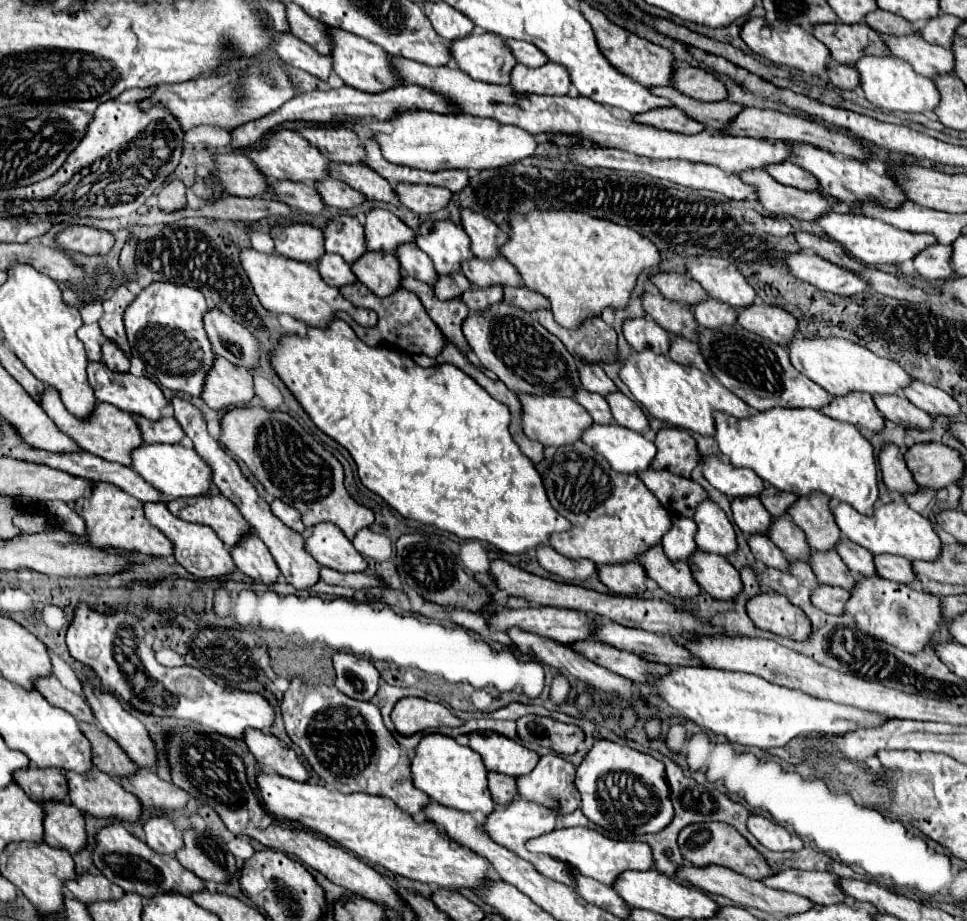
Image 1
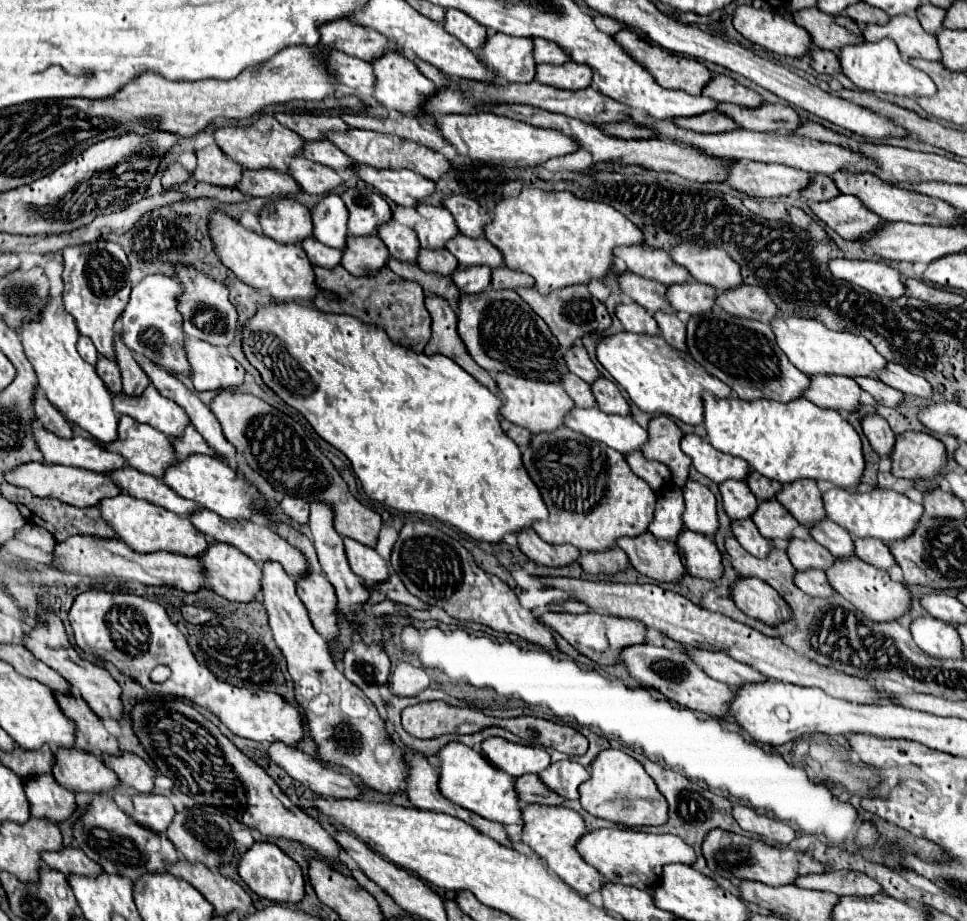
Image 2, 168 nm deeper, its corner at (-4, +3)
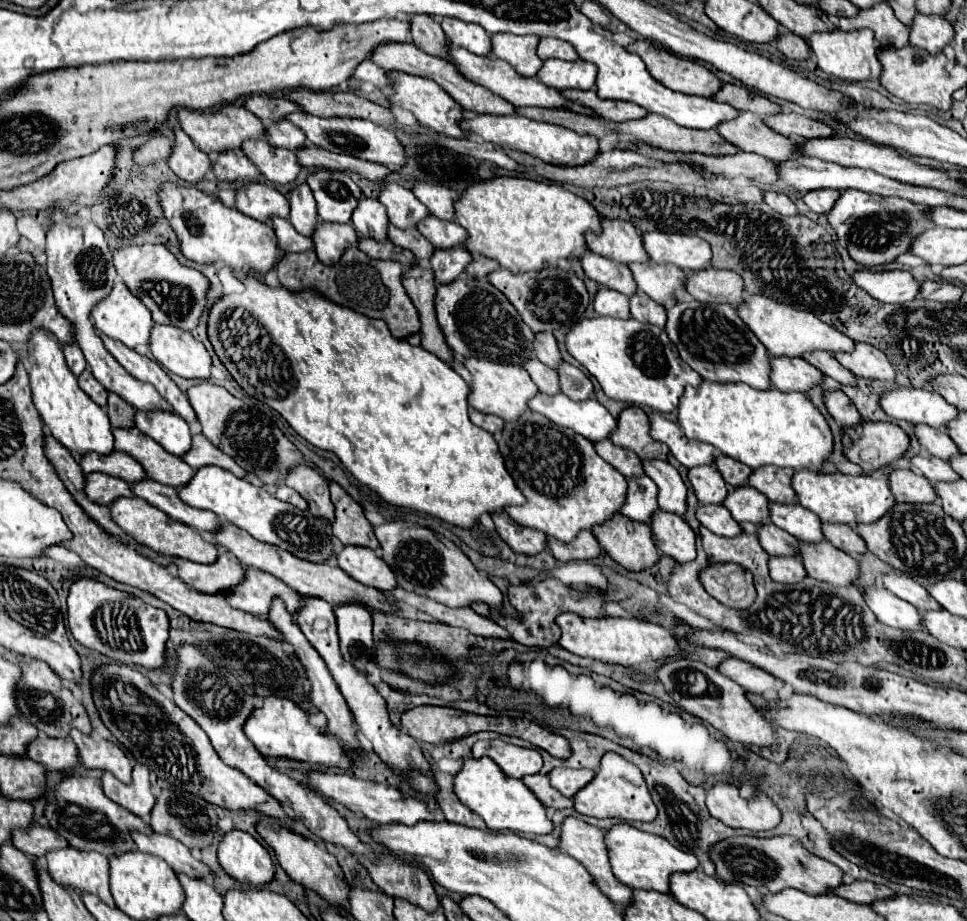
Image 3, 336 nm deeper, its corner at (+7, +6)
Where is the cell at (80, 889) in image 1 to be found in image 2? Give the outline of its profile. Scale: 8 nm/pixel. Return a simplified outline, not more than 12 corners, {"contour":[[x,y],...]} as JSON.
{"contour":[[82,850],[44,852],[42,860],[66,876],[100,876]]}

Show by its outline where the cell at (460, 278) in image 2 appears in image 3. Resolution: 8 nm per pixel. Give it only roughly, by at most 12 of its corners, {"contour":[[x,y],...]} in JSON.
{"contour":[[463,247],[435,249],[431,269],[439,283],[463,275],[471,253]]}

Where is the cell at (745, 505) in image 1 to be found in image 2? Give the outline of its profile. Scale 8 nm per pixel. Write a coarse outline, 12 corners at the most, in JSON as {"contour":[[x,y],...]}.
{"contour":[[744,482],[720,484],[724,510],[732,520],[746,520],[758,500]]}

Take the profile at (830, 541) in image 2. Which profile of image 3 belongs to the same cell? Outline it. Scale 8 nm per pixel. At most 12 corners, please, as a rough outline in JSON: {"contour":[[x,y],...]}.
{"contour":[[769,503],[769,519],[799,541],[825,539],[801,505]]}

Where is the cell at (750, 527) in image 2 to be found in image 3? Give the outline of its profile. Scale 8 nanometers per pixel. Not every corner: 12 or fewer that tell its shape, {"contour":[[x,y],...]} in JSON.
{"contour":[[699,505],[695,517],[715,535],[735,537],[739,523],[723,505]]}

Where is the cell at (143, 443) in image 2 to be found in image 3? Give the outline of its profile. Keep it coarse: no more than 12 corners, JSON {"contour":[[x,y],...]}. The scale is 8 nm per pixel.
{"contour":[[137,427],[115,429],[115,449],[149,479],[181,489],[195,471]]}

